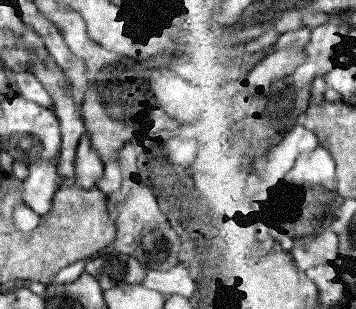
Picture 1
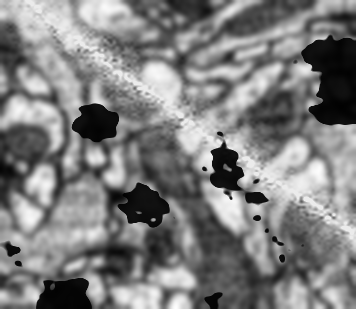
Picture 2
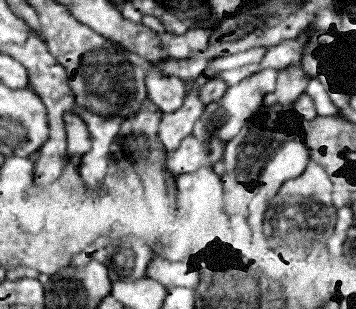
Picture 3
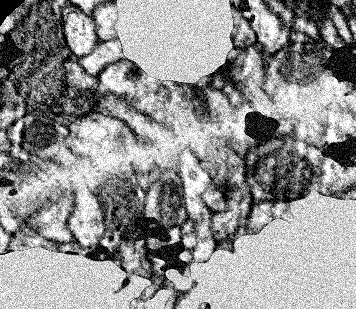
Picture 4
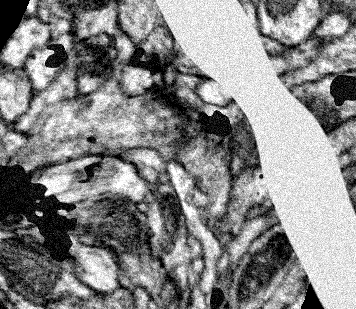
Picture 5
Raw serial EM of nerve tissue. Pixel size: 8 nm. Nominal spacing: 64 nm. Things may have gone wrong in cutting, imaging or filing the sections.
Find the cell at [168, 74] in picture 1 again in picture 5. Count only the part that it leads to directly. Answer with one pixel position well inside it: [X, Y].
[199, 200]

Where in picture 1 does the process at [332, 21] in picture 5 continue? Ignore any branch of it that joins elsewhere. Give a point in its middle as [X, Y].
[28, 85]

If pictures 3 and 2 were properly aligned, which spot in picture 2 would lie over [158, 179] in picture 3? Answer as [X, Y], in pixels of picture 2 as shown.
[178, 186]

